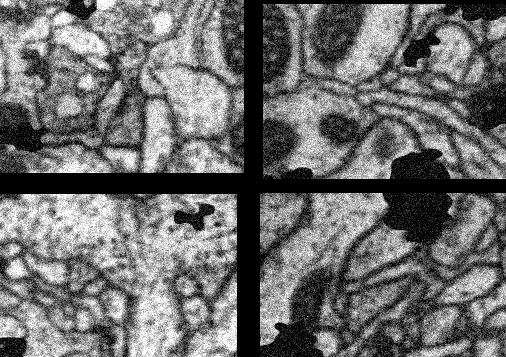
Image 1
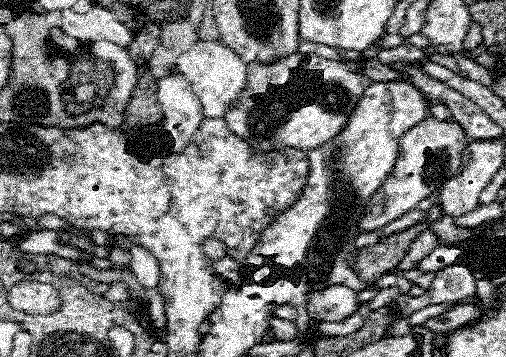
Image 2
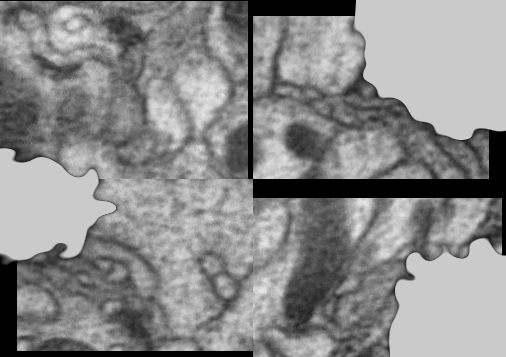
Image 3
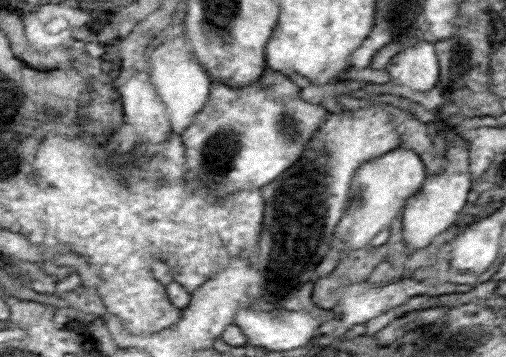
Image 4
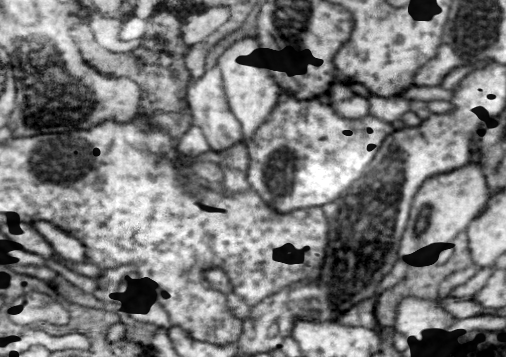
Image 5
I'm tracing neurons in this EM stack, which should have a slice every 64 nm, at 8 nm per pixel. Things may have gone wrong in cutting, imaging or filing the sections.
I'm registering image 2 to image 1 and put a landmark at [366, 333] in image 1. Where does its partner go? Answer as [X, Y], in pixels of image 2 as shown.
[377, 289]

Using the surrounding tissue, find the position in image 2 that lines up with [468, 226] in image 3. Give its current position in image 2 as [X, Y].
[485, 171]

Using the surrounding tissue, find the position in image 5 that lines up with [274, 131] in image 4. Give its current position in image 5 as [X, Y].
[341, 147]

